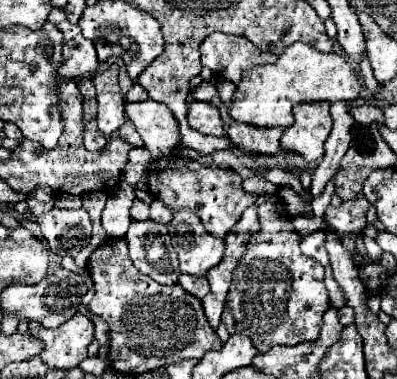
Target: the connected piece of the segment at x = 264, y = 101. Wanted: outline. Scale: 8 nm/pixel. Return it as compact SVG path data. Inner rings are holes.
M292 44L288 46L276 64L256 66L244 72L242 82L234 94L234 102L228 108L230 118L254 126L292 126L292 106L296 102L354 102L360 96L362 80L350 68L344 56L340 54L324 54L314 50L308 44Z

